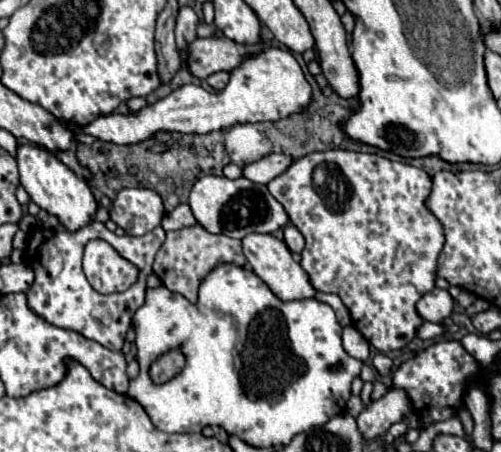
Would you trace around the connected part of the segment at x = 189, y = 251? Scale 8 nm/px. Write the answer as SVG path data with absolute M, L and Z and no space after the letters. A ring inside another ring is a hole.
M193 225L193 227L183 227L179 231L167 231L167 239L165 239L163 247L159 249L159 253L155 255L153 273L161 279L161 283L167 289L181 293L183 297L187 297L193 303L197 299L199 283L219 263L231 263L237 267L245 267L247 259L241 251L241 241L225 237L225 235L213 235L207 229L203 229L201 225Z

